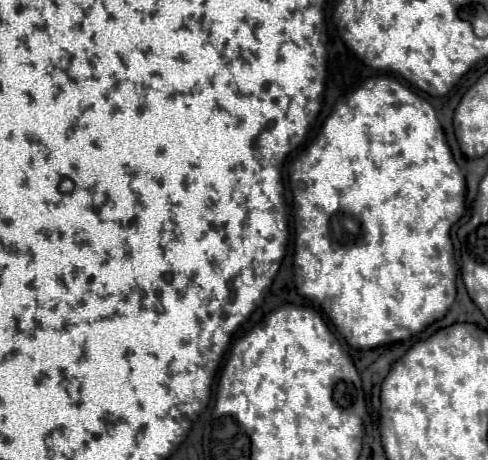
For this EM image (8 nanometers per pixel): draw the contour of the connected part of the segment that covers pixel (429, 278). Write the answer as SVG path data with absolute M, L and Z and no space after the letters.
M386 75L371 77L361 87L351 91L335 104L335 109L327 117L317 139L297 157L289 169L289 183L293 189L293 213L295 213L295 287L297 293L323 309L345 341L355 349L375 349L379 345L405 341L427 325L445 317L451 309L457 289L457 265L453 259L453 243L449 237L451 225L457 223L465 213L466 183L465 175L453 161L451 149L447 147L445 133L437 121L435 109L421 95L413 93L409 87Z

